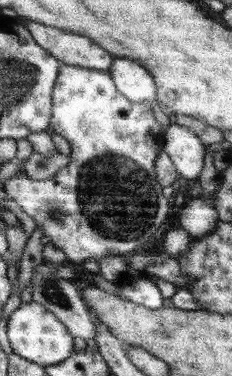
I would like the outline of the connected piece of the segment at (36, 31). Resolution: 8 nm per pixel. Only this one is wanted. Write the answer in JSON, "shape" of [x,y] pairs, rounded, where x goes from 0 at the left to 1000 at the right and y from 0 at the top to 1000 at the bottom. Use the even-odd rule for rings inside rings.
{"shape":[[[142,56],[125,61],[125,72],[151,104],[168,104],[168,117],[185,114],[181,125],[276,170],[457,191],[487,173],[487,152],[375,98]]]}

